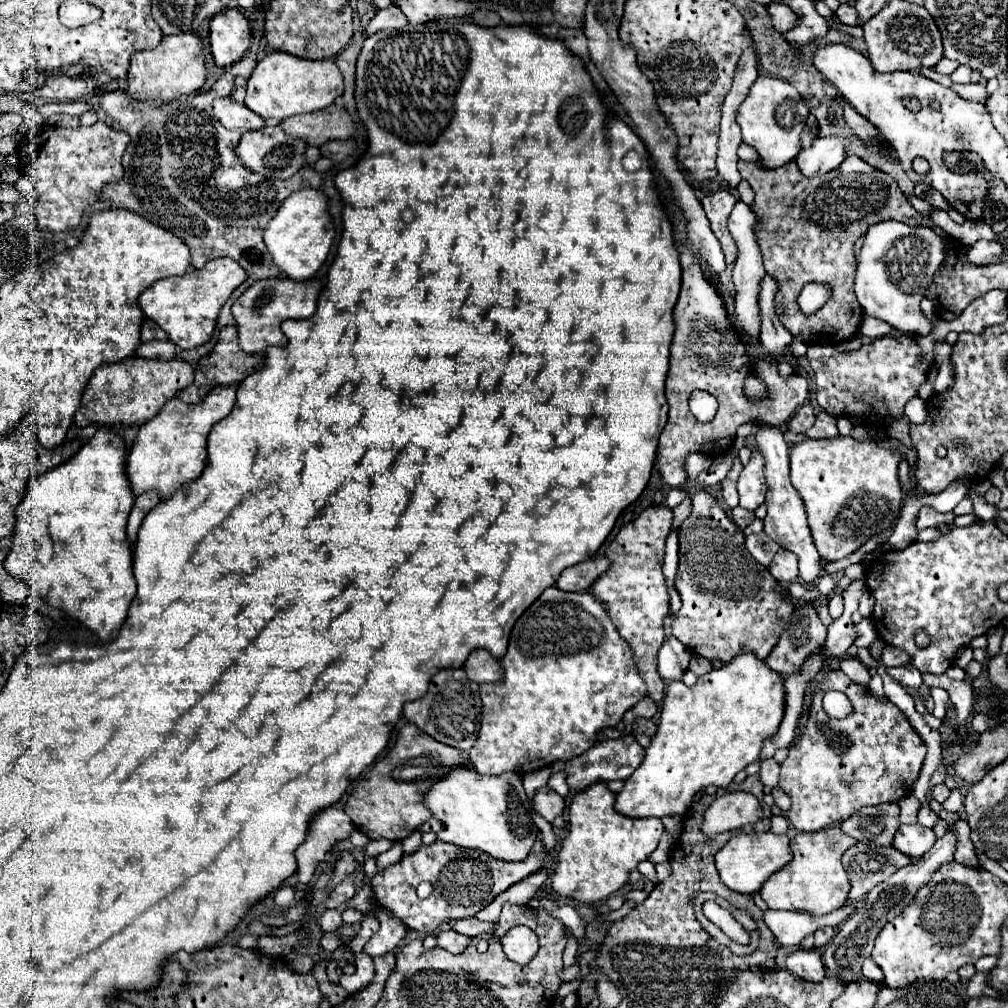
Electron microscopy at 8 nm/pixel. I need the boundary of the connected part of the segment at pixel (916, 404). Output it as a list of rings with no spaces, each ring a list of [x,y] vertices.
[[[913,397],[911,401],[907,401],[907,409],[905,409],[905,415],[909,417],[911,423],[925,423],[927,421],[927,407],[925,407],[925,401],[921,397]]]

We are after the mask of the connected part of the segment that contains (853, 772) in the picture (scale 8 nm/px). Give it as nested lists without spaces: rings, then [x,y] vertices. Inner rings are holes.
[[[831,669],[813,687],[805,729],[795,739],[795,743],[789,747],[789,755],[781,763],[779,787],[791,799],[791,809],[783,815],[791,821],[791,825],[797,831],[819,831],[823,827],[845,821],[847,817],[851,817],[861,807],[881,805],[881,803],[889,803],[889,801],[901,801],[903,797],[911,795],[913,783],[919,777],[923,759],[925,759],[925,743],[915,733],[915,729],[911,727],[911,723],[899,711],[897,705],[893,705],[889,699],[881,699],[881,701],[873,699],[869,695],[869,689],[865,689],[861,685],[855,685],[843,671]],[[831,689],[843,691],[851,699],[851,703],[855,707],[853,715],[849,715],[845,719],[829,719],[823,713],[821,699]]]

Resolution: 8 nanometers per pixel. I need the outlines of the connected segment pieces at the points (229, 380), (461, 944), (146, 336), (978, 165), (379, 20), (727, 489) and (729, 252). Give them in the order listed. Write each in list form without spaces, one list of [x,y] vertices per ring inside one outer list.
[[[223,327],[221,333],[219,333],[215,349],[207,357],[199,359],[199,365],[197,365],[197,371],[195,371],[195,381],[187,389],[179,391],[177,397],[185,403],[199,403],[207,397],[207,393],[213,387],[223,387],[223,385],[229,387],[233,383],[239,383],[243,377],[247,377],[247,373],[251,373],[261,363],[261,359],[263,359],[263,355],[249,355],[249,353],[243,353],[239,349],[237,327]]]
[[[439,931],[437,933],[437,947],[449,951],[449,953],[461,953],[469,945],[469,937],[459,935],[457,931]]]
[[[145,319],[143,325],[141,325],[141,341],[147,343],[147,341],[153,341],[153,339],[157,339],[157,341],[167,341],[169,337],[167,337],[167,333],[165,333],[155,321]]]
[[[961,151],[947,153],[945,163],[951,171],[959,175],[983,175],[985,173],[985,165],[975,153],[961,153]]]
[[[389,5],[387,9],[377,11],[377,15],[363,29],[363,35],[369,37],[369,35],[373,35],[373,33],[377,33],[381,29],[403,29],[405,25],[407,25],[407,19],[403,17],[403,13],[395,5]]]
[[[735,455],[735,463],[733,463],[733,469],[727,473],[727,477],[721,481],[721,493],[723,493],[723,499],[725,499],[725,503],[733,509],[733,507],[737,507],[737,477],[739,477],[739,473],[743,471],[743,465],[741,465],[741,461],[739,461],[739,457]]]
[[[715,191],[715,193],[709,193],[703,201],[701,201],[705,213],[707,213],[707,219],[711,223],[711,229],[713,233],[717,235],[717,239],[721,241],[723,245],[723,252],[725,255],[725,261],[727,264],[733,264],[737,257],[737,247],[731,239],[731,235],[727,233],[727,213],[731,213],[735,205],[735,195],[729,193],[729,191]]]

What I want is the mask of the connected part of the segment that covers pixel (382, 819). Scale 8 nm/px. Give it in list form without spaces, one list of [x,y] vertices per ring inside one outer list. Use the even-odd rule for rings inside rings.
[[[407,723],[399,729],[391,751],[373,763],[365,777],[355,783],[345,803],[345,813],[369,839],[385,837],[389,841],[403,841],[429,819],[429,811],[421,803],[425,789],[455,765],[471,765],[467,753],[443,745],[427,733],[421,733],[413,723]]]

